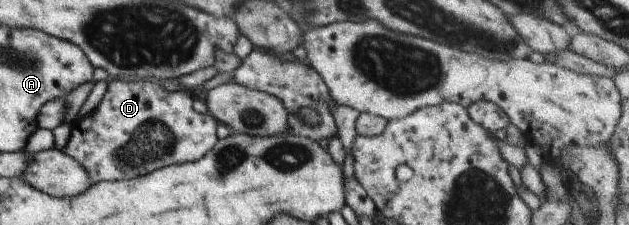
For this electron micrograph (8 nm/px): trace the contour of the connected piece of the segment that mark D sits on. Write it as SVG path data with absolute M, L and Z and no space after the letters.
M107 79L106 90L97 107L70 123L69 137L61 150L85 169L87 177L93 177L93 183L133 179L167 165L197 161L215 145L218 122L208 112L195 112L192 99L187 91L165 90L160 81Z

